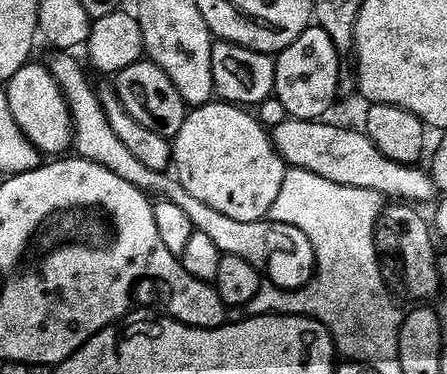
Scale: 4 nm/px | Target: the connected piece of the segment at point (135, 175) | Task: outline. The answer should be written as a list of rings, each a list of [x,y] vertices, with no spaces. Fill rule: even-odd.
[[[60,50],[52,55],[56,56],[46,60],[46,66],[54,82],[58,82],[72,115],[72,148],[75,155],[81,156],[83,160],[98,162],[98,166],[106,166],[106,170],[114,170],[118,178],[126,178],[130,186],[138,186],[146,193],[160,192],[156,194],[186,210],[186,218],[190,218],[193,229],[209,235],[221,254],[246,258],[246,262],[250,262],[250,266],[257,268],[267,281],[269,278],[268,282],[273,287],[291,290],[301,288],[311,280],[316,268],[316,259],[313,246],[302,230],[290,226],[289,223],[274,222],[267,218],[254,222],[238,222],[238,218],[221,214],[220,211],[214,210],[214,206],[206,206],[206,202],[194,198],[190,190],[186,190],[176,181],[175,175],[167,171],[150,170],[150,166],[134,158],[134,154],[130,154],[130,149],[119,140],[118,134],[110,130],[110,122],[106,122],[106,114],[96,97],[93,81],[88,81],[88,76],[84,73],[85,65],[83,63],[80,65],[72,57],[75,55],[68,50]]]

